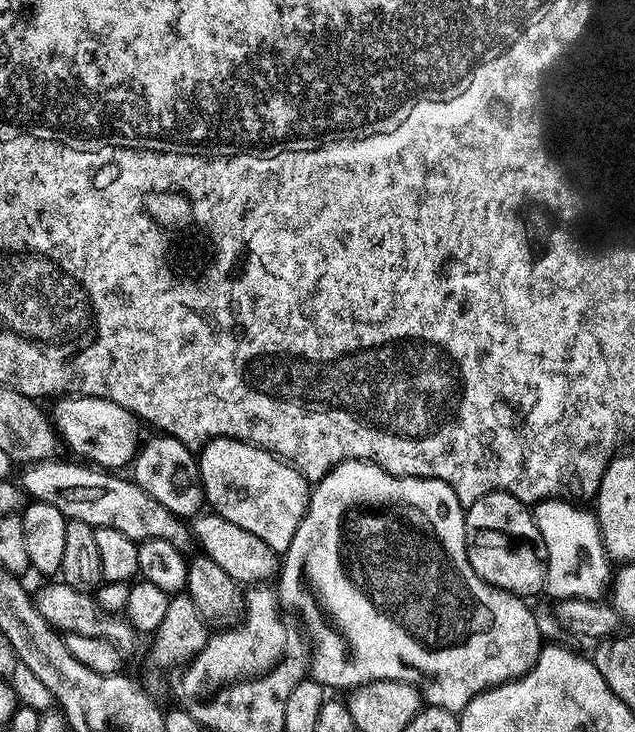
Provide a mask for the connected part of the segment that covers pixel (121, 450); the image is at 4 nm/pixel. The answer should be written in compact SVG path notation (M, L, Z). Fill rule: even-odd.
M68 394L53 404L56 405L52 408L52 414L50 412L51 423L59 439L63 443L65 440L69 450L76 455L73 457L104 470L127 469L133 463L138 449L138 417L130 410L118 406L113 400L85 394Z

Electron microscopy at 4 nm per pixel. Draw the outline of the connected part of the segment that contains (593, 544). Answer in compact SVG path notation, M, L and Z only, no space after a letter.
M549 498L535 505L536 525L548 555L547 595L560 600L600 600L610 580L610 561L600 537L600 526L587 507L564 498Z

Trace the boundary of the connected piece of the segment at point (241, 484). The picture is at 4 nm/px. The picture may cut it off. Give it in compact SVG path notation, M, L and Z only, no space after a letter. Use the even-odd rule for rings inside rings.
M219 436L203 445L199 459L208 464L199 474L199 483L208 480L204 491L205 501L220 496L220 509L215 513L235 526L257 535L277 554L287 552L294 534L308 509L309 481L305 480L291 464L240 440ZM216 464L236 464L236 468L216 468Z

